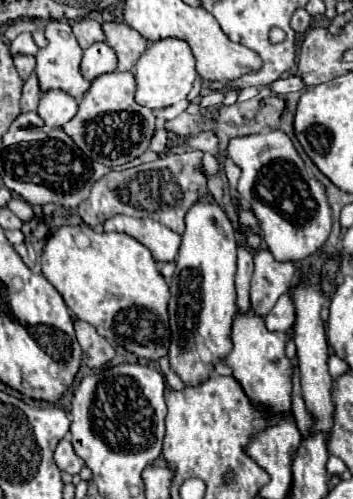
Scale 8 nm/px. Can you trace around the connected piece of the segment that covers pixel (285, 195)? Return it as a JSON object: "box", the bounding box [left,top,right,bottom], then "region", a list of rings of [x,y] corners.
{"box":[227,130,331,262],"region":[[[265,130],[249,136],[231,138],[227,144],[227,154],[241,170],[237,192],[243,202],[251,204],[251,210],[259,220],[261,236],[271,254],[277,260],[295,260],[295,262],[315,254],[331,232],[331,206],[325,194],[325,186],[311,172],[307,172],[305,162],[299,156],[293,140],[281,130]]]}

